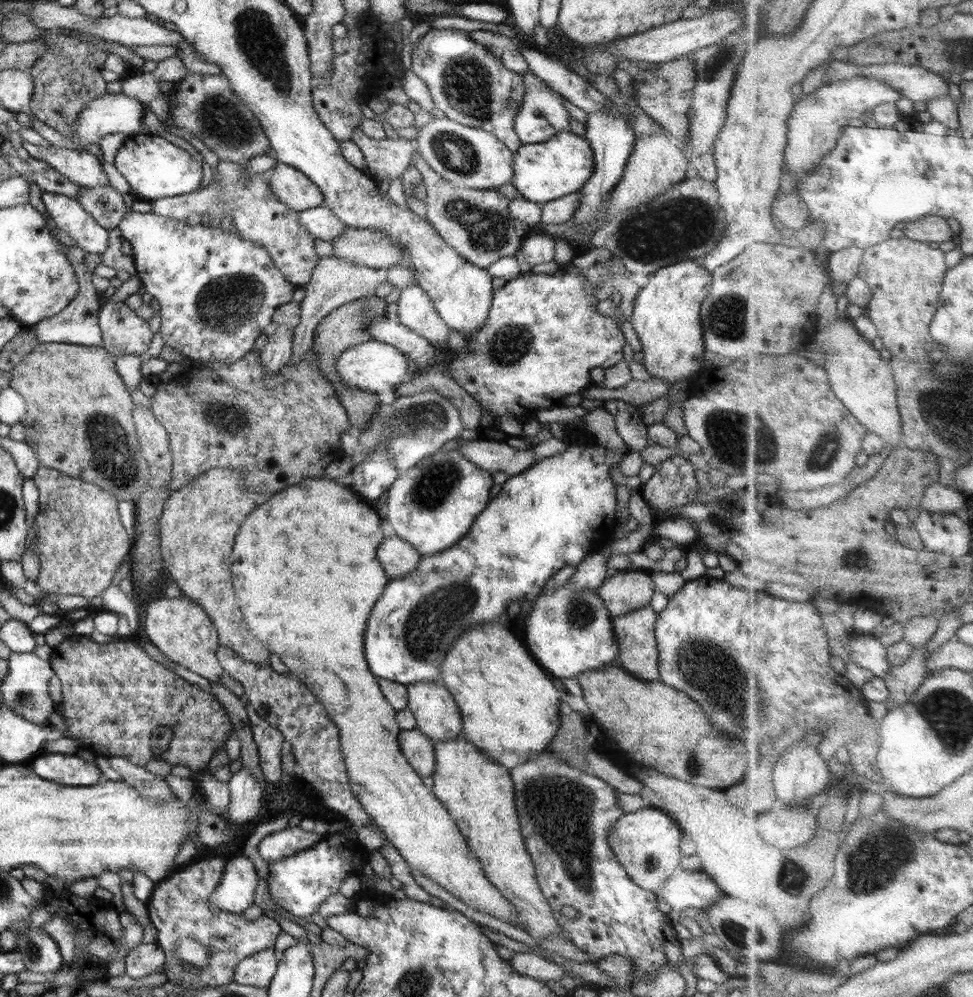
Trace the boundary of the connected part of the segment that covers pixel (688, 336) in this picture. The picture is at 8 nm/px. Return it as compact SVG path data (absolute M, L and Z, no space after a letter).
M681 260L655 270L649 276L648 284L635 297L630 322L641 340L643 365L653 377L672 384L680 381L693 382L694 374L700 373L704 368L703 360L707 351L703 341L701 306L709 295L712 279L711 272L703 269L698 260Z

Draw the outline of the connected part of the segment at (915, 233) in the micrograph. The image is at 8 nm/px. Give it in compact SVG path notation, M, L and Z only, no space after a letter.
M931 215L906 224L908 237L933 245L948 242L954 238L954 228L946 217Z

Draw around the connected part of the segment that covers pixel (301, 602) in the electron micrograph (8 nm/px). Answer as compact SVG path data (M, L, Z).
M326 477L308 478L300 481L298 484L286 487L280 492L274 493L264 504L258 505L252 514L248 514L248 518L244 520L244 524L240 526L240 532L236 536L236 544L232 548L232 583L236 588L236 596L240 600L241 611L246 626L254 633L254 636L262 641L267 649L280 657L280 660L290 669L290 674L293 674L297 679L300 679L311 690L311 693L316 697L316 700L326 709L327 716L332 719L332 722L339 730L339 745L344 757L344 762L348 771L349 783L356 798L364 807L364 810L370 815L376 826L385 834L387 841L392 844L402 858L409 864L411 869L416 869L422 875L426 875L432 882L443 887L444 890L450 892L454 897L458 898L464 905L472 907L472 909L488 914L493 918L510 923L516 927L520 927L516 920L516 910L514 906L504 899L502 894L496 890L496 886L492 886L492 882L486 878L486 874L482 870L481 862L476 858L473 850L469 848L464 835L460 832L456 821L453 820L449 810L436 798L433 791L422 783L421 776L414 770L413 766L407 761L404 753L400 750L398 744L398 735L401 731L399 724L396 722L395 708L388 702L388 699L380 690L377 677L369 670L367 658L364 652L364 633L370 613L374 608L375 602L384 592L385 586L388 584L389 576L384 572L380 561L377 559L377 547L385 540L384 534L380 529L380 514L376 514L374 505L367 503L359 494L354 492L347 483L347 480L334 480Z

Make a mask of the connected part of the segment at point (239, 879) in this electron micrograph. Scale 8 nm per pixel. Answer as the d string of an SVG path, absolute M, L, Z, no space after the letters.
M236 854L228 858L222 879L208 902L216 910L241 914L253 906L254 893L258 884L258 874L250 858Z

